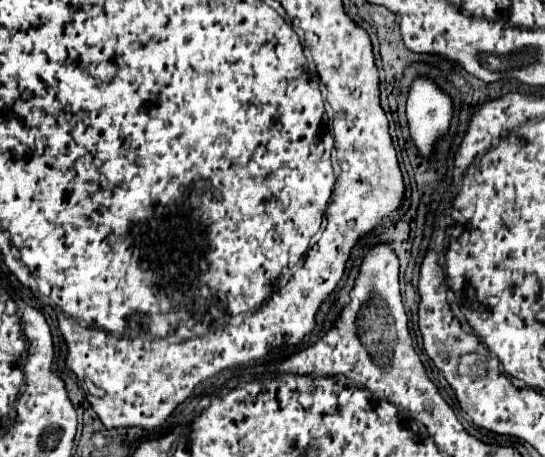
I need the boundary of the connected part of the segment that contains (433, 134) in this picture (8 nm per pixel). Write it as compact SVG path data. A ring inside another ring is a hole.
M417 78L407 100L407 120L411 138L421 156L429 156L435 142L447 132L453 106L447 94L427 78Z

